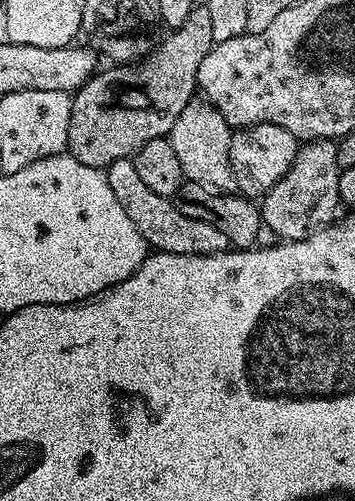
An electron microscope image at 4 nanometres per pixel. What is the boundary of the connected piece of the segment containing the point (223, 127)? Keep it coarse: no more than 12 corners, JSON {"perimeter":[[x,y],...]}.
{"perimeter":[[193,97],[166,138],[187,182],[235,188],[234,131]]}

